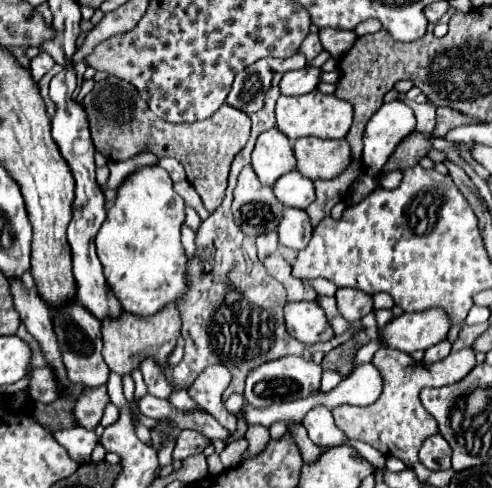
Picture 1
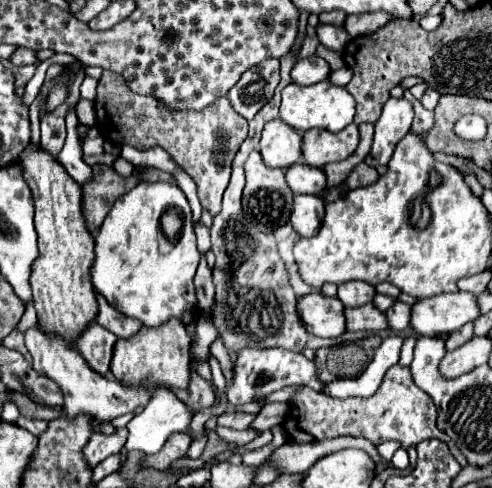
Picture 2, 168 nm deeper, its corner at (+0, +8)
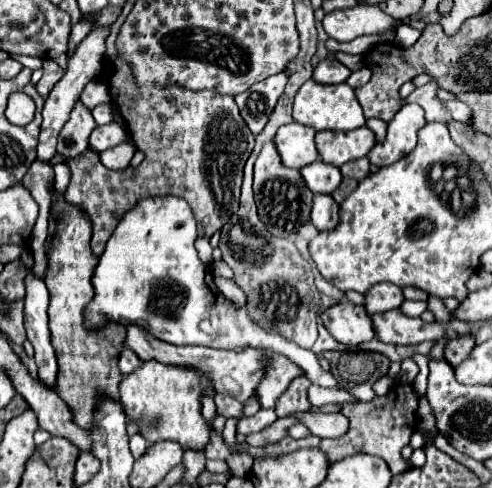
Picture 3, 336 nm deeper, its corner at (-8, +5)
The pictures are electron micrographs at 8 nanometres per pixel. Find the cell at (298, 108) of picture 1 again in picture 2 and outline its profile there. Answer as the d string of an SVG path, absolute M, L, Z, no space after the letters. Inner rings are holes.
M328 80L318 82L314 86L298 86L298 84L288 84L282 90L282 104L280 104L280 120L292 126L298 132L306 132L310 128L324 128L328 132L340 132L352 122L354 118L354 108L356 102L348 94L346 88L334 86Z

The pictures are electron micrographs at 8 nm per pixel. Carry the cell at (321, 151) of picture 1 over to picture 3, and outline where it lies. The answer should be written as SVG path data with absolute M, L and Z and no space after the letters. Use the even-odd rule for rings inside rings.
M366 125L352 129L352 131L346 131L346 133L318 131L316 145L320 151L320 159L324 163L340 167L352 159L364 157L376 145L376 137Z

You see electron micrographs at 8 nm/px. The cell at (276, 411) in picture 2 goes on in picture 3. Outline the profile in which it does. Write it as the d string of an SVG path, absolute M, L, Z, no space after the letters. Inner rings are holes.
M300 413L300 419L316 437L342 437L348 431L348 419L342 413Z

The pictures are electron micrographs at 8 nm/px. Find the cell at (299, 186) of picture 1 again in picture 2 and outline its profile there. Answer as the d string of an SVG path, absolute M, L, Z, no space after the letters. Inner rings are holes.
M298 162L286 170L286 182L294 194L318 194L326 184L326 176L320 168Z

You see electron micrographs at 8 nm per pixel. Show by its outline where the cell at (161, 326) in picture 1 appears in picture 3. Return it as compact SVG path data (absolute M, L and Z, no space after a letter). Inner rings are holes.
M142 363L138 371L126 375L120 383L120 401L128 423L138 423L138 433L148 443L176 441L184 451L204 451L210 441L210 427L200 415L200 397L200 375L192 375L192 371L176 371L176 367L160 367L160 363Z

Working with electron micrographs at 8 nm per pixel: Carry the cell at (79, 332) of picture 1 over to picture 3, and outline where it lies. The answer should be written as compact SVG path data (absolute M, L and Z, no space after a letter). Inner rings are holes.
M124 347L122 355L120 355L120 371L122 371L124 375L130 375L130 373L136 371L140 365L142 365L142 363L140 363L140 359L136 357L136 353L134 353L132 349Z

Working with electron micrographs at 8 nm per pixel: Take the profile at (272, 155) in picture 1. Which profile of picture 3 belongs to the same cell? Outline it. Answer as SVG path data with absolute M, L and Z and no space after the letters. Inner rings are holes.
M296 121L280 127L274 137L274 143L280 151L282 163L286 167L302 169L304 165L310 165L312 161L316 161L318 149L314 145L314 135L316 131L312 127L300 125Z

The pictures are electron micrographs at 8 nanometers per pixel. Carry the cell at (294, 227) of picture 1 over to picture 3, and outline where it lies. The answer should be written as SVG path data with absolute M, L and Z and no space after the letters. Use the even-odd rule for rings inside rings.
M316 195L310 221L318 231L334 229L338 225L338 211L340 211L340 205L332 199L332 195Z

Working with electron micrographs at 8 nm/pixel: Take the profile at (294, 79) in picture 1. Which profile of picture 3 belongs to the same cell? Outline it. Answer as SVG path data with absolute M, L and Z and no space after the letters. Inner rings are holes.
M328 57L318 63L312 79L318 83L324 83L324 85L334 85L334 83L344 83L350 77L350 73L352 71L348 67L344 67L340 61L336 61L334 57Z

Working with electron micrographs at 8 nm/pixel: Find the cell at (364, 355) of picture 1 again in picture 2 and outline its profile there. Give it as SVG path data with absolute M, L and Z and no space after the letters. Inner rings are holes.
M398 300L394 306L390 306L386 310L386 320L388 320L388 328L392 332L408 330L410 328L410 306Z

